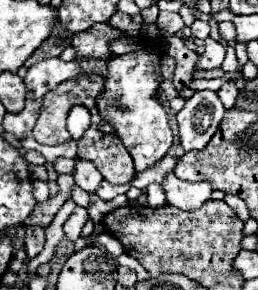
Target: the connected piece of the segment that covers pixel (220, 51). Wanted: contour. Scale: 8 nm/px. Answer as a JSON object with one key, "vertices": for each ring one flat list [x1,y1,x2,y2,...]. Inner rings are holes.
{"vertices":[[207,37,203,49,205,51,203,51,203,55,199,55,199,61,197,61,195,69,215,69,215,67,219,67,223,63,225,47,219,41]]}

